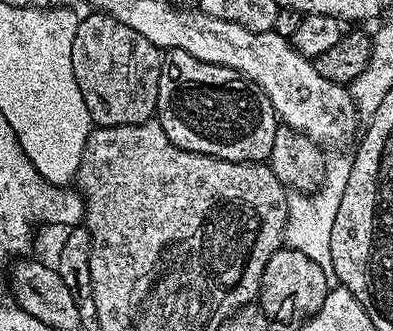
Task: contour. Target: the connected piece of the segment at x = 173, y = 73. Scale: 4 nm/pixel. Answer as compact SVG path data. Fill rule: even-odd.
M171 48L163 55L156 119L164 134L168 134L168 138L172 138L176 146L228 162L269 161L272 142L276 142L276 130L280 127L272 102L268 94L260 90L260 86L228 66L202 62L183 48Z

